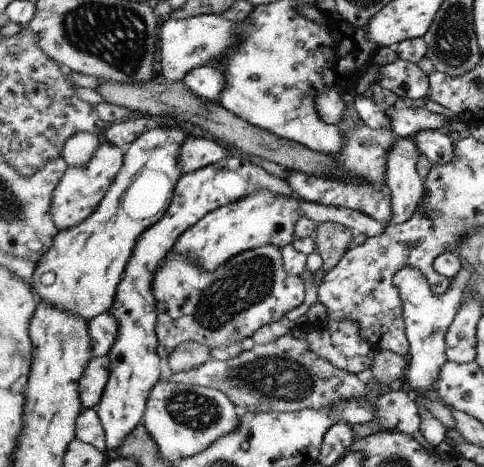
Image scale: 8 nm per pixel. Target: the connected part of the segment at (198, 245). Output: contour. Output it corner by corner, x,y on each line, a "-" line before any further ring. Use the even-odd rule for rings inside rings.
260,188
258,192
242,198
242,201
232,202
206,214
177,239
173,252
190,254
204,270
217,270
218,266
225,265
230,258
246,253
246,250
265,245
280,248
290,245
295,240
297,222
301,218
300,199
293,194
275,194
272,190

